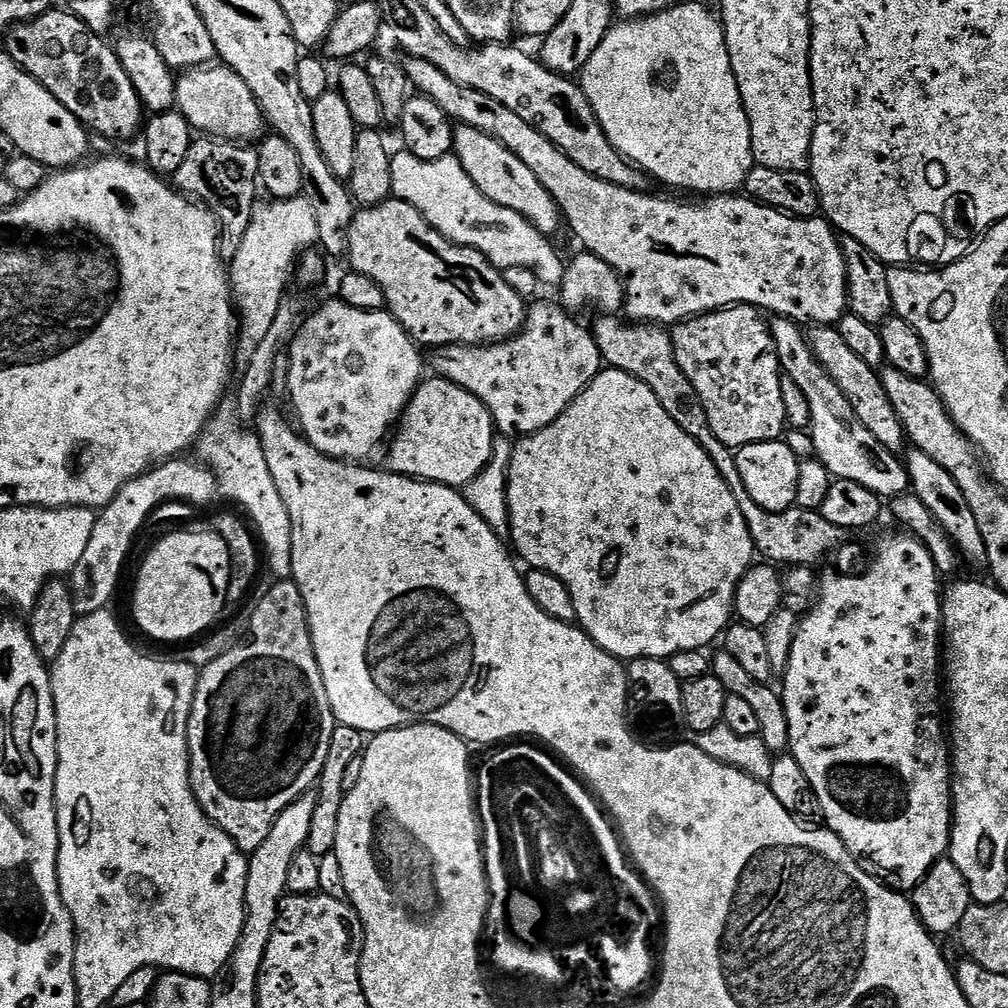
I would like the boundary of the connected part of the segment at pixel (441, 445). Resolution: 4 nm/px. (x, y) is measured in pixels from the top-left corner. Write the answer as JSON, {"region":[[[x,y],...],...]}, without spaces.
{"region":[[[443,378],[425,379],[416,388],[412,400],[404,408],[392,444],[391,471],[400,476],[413,476],[416,480],[429,480],[442,486],[462,490],[482,472],[492,457],[492,447],[498,433],[492,422],[490,410],[474,394],[462,386]]]}

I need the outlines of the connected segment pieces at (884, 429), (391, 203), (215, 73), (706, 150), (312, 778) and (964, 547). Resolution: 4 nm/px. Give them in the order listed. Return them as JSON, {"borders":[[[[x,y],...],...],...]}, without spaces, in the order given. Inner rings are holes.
{"borders":[[[[816,326],[811,331],[807,333],[807,338],[814,358],[825,374],[836,383],[838,390],[842,390],[842,394],[846,398],[846,402],[850,402],[858,422],[862,422],[862,426],[866,426],[866,430],[870,430],[870,434],[874,434],[874,438],[878,438],[878,442],[882,442],[882,446],[886,446],[886,450],[897,454],[903,453],[906,448],[904,427],[898,414],[894,414],[894,406],[890,406],[890,398],[886,398],[886,390],[880,381],[880,372],[866,366],[866,362],[862,362],[862,358],[858,358],[858,354],[854,354],[854,350],[850,350],[850,346],[846,346],[839,327]]],[[[396,199],[361,207],[352,219],[346,253],[346,260],[352,263],[349,264],[351,271],[366,274],[366,278],[374,278],[374,282],[382,286],[387,311],[412,335],[417,345],[425,349],[445,348],[451,344],[487,346],[516,335],[524,326],[526,300],[506,286],[503,271],[495,268],[478,250],[461,248],[438,234],[407,199]]],[[[204,66],[199,70],[185,71],[176,82],[175,107],[197,133],[233,142],[259,141],[266,132],[266,121],[260,103],[254,98],[250,86],[246,86],[244,79],[233,68],[216,67]]],[[[685,2],[682,6],[667,8],[654,13],[653,16],[628,18],[623,22],[613,23],[608,33],[602,38],[598,50],[594,50],[594,54],[590,54],[590,62],[586,62],[582,73],[582,87],[606,138],[610,138],[612,145],[624,155],[625,160],[636,165],[641,172],[647,172],[653,181],[661,180],[668,188],[685,188],[688,192],[696,192],[692,194],[732,194],[743,189],[746,178],[754,166],[750,122],[746,118],[746,110],[742,106],[742,94],[738,90],[734,70],[730,66],[730,54],[724,37],[724,26],[715,11],[707,12],[700,4]],[[668,71],[672,71],[672,80],[660,80],[660,72]]],[[[293,579],[272,582],[264,592],[264,597],[256,604],[252,617],[247,617],[244,639],[235,644],[222,658],[214,658],[210,666],[199,669],[196,678],[196,693],[188,719],[188,769],[192,779],[192,792],[199,802],[201,810],[214,821],[219,828],[237,844],[240,851],[251,854],[266,842],[266,834],[270,834],[270,826],[274,826],[276,815],[290,802],[294,802],[302,793],[309,791],[319,781],[322,770],[326,766],[326,754],[330,754],[330,734],[334,734],[337,722],[330,706],[330,698],[326,698],[326,686],[322,682],[322,674],[318,666],[318,658],[314,654],[312,635],[308,625],[308,611],[302,598],[302,590]]],[[[917,448],[907,449],[906,467],[911,491],[925,504],[938,525],[952,539],[959,555],[965,561],[966,559],[983,561],[986,557],[986,546],[982,542],[982,530],[978,530],[978,521],[975,520],[962,490],[958,490],[958,482],[954,482],[954,478],[946,474],[946,470],[942,470],[942,466],[938,466],[938,462],[930,458],[930,454]]]]}

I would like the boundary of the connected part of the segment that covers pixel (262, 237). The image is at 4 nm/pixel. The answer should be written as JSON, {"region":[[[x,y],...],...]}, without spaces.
{"region":[[[303,195],[289,200],[257,199],[250,226],[246,226],[246,234],[230,260],[232,295],[238,309],[238,339],[234,344],[237,365],[248,364],[250,358],[254,358],[254,350],[258,350],[258,342],[270,334],[270,326],[274,326],[282,312],[280,303],[284,300],[288,279],[293,279],[302,254],[308,252],[319,238],[318,218]]]}

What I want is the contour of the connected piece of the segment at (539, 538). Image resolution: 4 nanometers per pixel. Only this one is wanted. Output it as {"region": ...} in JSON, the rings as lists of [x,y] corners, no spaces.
{"region":[[[605,367],[584,387],[584,392],[578,394],[578,398],[574,398],[570,406],[566,406],[564,413],[554,418],[550,426],[515,441],[508,463],[507,492],[510,544],[512,540],[514,552],[516,547],[515,555],[521,561],[524,559],[529,569],[537,568],[554,574],[554,578],[558,578],[558,582],[562,582],[566,590],[570,590],[570,598],[574,598],[576,624],[598,646],[602,646],[602,650],[621,662],[640,660],[644,656],[667,661],[669,656],[682,650],[704,650],[709,647],[707,644],[712,644],[715,640],[717,643],[721,639],[724,629],[734,616],[740,579],[752,567],[757,550],[750,538],[746,518],[742,518],[742,510],[738,510],[738,501],[715,469],[714,462],[698,441],[686,434],[666,414],[650,386],[644,385],[628,372]]]}

